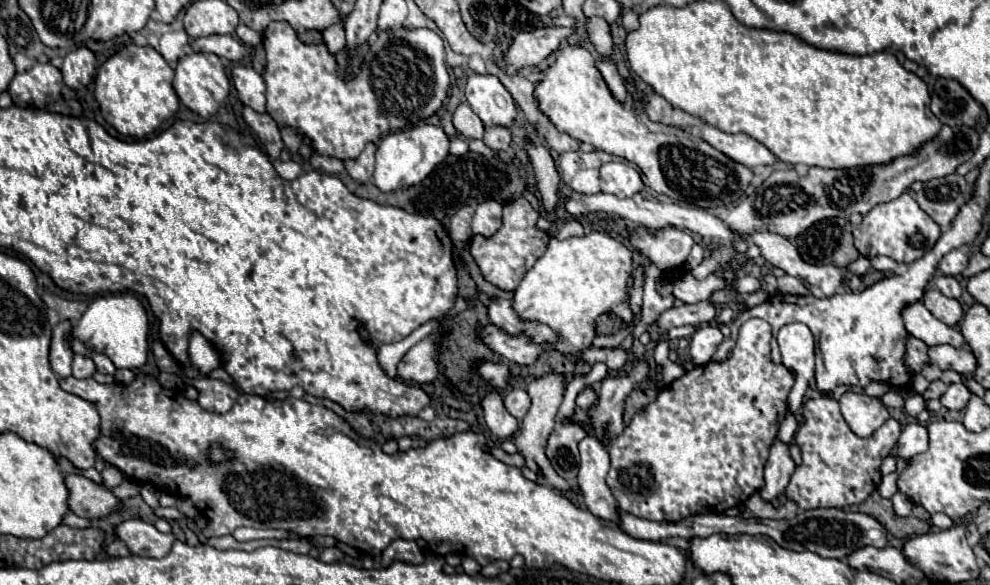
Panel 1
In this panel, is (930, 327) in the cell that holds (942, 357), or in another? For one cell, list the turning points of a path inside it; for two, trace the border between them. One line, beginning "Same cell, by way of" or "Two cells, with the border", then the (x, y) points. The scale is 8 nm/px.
Two cells, with the border (929, 347), (937, 345), (951, 345), (951, 347), (956, 347), (957, 349), (964, 349), (966, 346)

